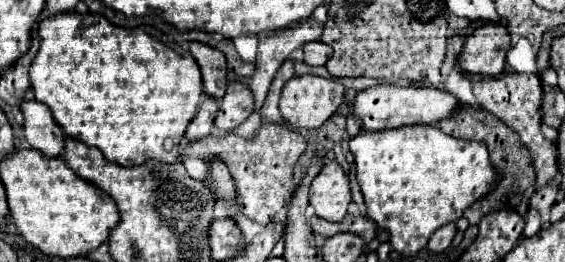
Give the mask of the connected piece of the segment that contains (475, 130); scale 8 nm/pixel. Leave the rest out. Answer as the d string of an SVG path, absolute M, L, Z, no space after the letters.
M465 104L465 112L461 112L461 116L457 116L457 120L445 120L445 124L439 124L439 128L449 136L483 142L489 148L489 156L491 156L491 162L495 164L495 168L499 172L503 172L503 180L497 184L497 188L491 192L491 196L481 198L477 204L473 204L471 208L465 210L465 218L469 220L469 224L479 224L479 220L483 216L497 212L497 210L515 210L521 204L527 188L535 186L535 168L533 168L533 158L531 158L529 150L521 144L517 132L513 132L509 126L505 126L493 114L489 114L485 110L477 112Z

